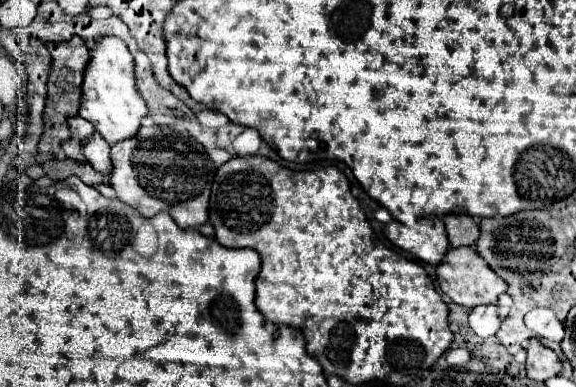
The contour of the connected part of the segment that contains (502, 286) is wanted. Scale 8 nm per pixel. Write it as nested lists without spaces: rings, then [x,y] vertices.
[[[458,247],[448,249],[448,255],[436,269],[438,285],[440,289],[458,305],[466,309],[474,309],[478,305],[496,305],[498,297],[508,291],[508,283],[498,277],[492,269],[488,269],[488,263],[472,249],[472,247]]]

